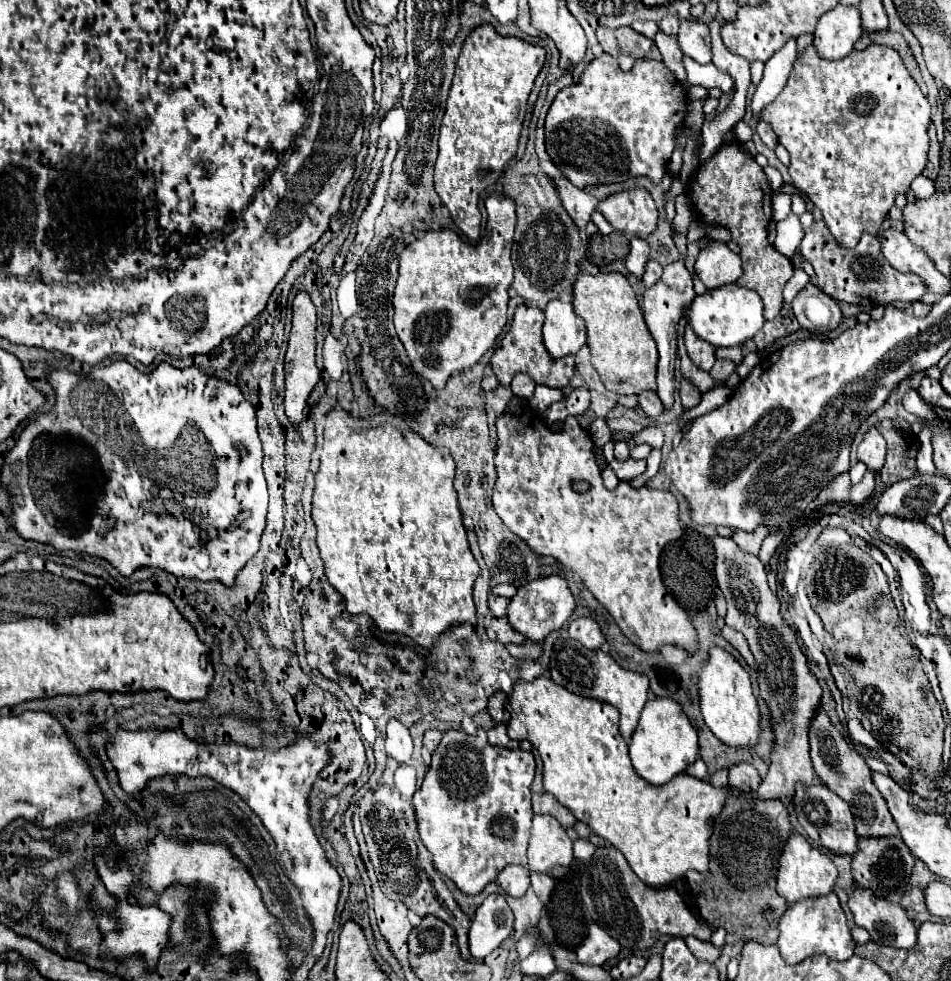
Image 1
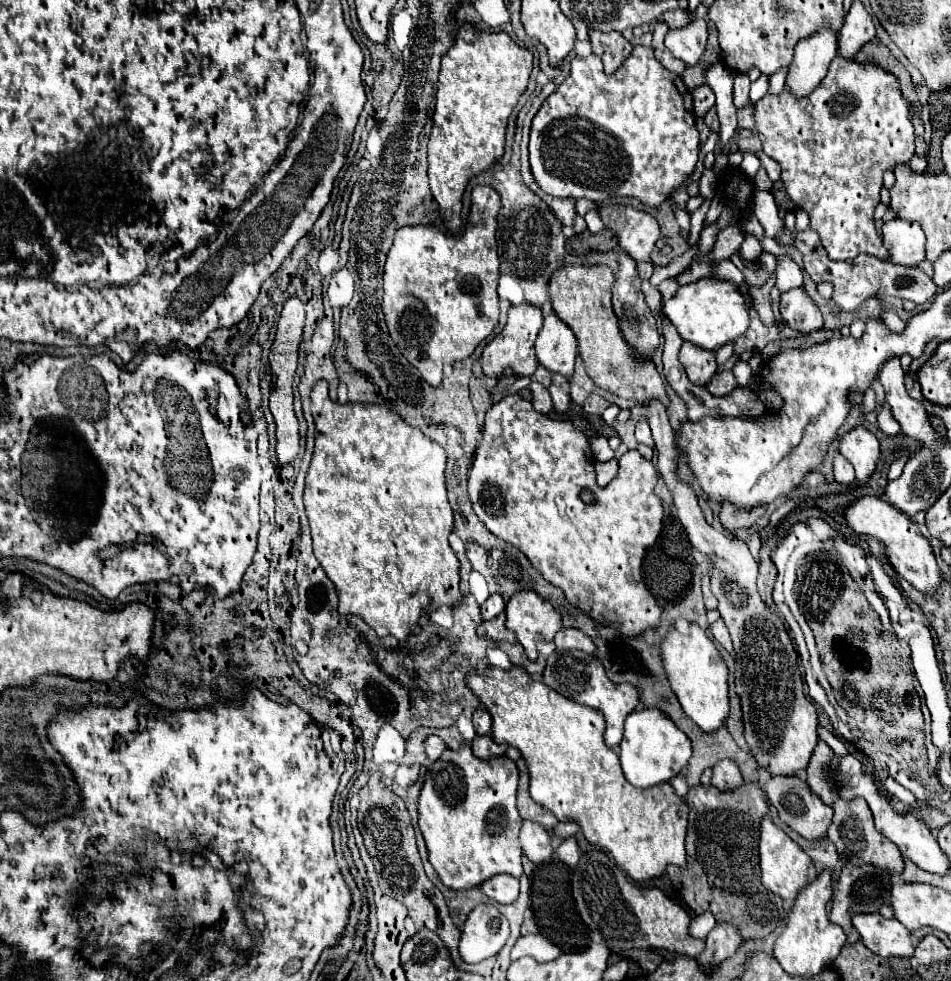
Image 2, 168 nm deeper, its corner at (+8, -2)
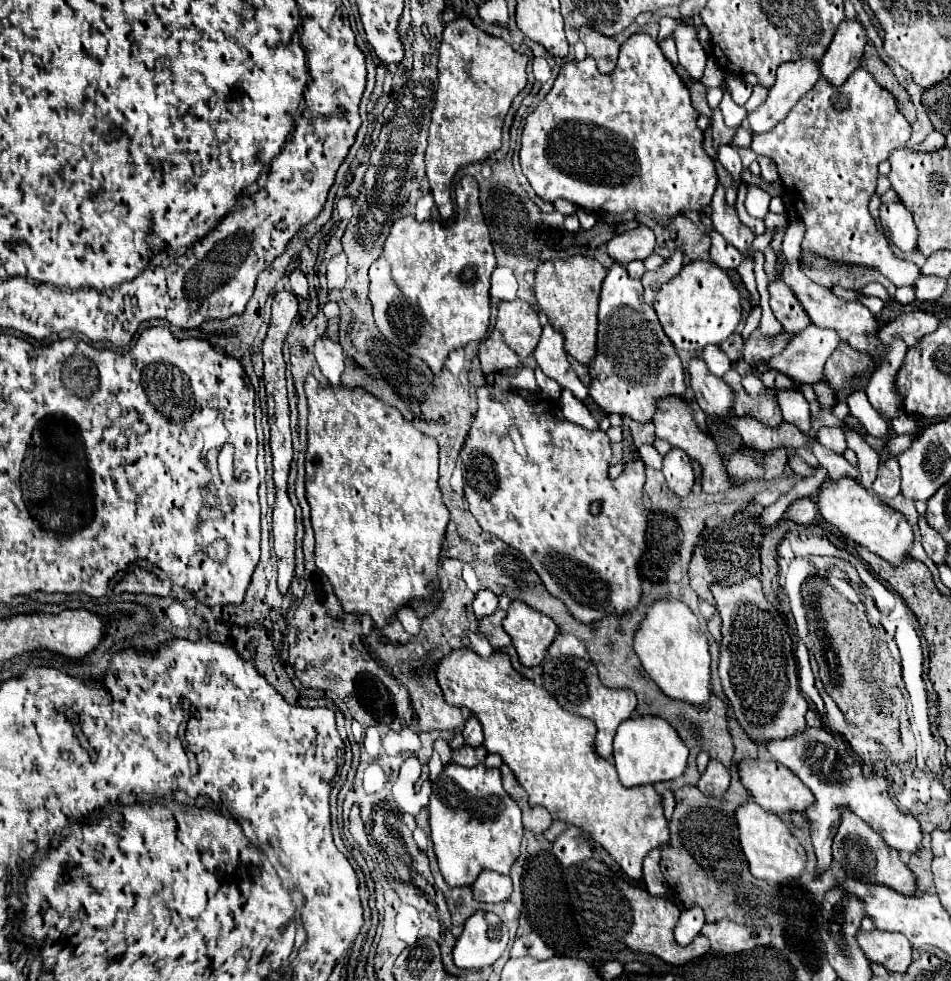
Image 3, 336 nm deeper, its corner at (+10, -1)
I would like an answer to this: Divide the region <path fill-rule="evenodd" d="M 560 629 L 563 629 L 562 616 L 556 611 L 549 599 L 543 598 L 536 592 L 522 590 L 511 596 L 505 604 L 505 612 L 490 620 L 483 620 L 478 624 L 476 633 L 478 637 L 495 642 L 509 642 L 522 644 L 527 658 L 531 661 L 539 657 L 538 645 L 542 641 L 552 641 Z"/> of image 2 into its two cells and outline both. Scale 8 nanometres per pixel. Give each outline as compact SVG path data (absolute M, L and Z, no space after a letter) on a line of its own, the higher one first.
M529 590L511 596L505 604L505 617L505 626L516 634L531 661L539 657L539 643L554 640L556 633L563 629L562 616L552 602Z
M505 612L500 613L494 619L483 620L476 628L477 636L495 642L507 641L509 643L516 643L516 634L505 626L505 622Z

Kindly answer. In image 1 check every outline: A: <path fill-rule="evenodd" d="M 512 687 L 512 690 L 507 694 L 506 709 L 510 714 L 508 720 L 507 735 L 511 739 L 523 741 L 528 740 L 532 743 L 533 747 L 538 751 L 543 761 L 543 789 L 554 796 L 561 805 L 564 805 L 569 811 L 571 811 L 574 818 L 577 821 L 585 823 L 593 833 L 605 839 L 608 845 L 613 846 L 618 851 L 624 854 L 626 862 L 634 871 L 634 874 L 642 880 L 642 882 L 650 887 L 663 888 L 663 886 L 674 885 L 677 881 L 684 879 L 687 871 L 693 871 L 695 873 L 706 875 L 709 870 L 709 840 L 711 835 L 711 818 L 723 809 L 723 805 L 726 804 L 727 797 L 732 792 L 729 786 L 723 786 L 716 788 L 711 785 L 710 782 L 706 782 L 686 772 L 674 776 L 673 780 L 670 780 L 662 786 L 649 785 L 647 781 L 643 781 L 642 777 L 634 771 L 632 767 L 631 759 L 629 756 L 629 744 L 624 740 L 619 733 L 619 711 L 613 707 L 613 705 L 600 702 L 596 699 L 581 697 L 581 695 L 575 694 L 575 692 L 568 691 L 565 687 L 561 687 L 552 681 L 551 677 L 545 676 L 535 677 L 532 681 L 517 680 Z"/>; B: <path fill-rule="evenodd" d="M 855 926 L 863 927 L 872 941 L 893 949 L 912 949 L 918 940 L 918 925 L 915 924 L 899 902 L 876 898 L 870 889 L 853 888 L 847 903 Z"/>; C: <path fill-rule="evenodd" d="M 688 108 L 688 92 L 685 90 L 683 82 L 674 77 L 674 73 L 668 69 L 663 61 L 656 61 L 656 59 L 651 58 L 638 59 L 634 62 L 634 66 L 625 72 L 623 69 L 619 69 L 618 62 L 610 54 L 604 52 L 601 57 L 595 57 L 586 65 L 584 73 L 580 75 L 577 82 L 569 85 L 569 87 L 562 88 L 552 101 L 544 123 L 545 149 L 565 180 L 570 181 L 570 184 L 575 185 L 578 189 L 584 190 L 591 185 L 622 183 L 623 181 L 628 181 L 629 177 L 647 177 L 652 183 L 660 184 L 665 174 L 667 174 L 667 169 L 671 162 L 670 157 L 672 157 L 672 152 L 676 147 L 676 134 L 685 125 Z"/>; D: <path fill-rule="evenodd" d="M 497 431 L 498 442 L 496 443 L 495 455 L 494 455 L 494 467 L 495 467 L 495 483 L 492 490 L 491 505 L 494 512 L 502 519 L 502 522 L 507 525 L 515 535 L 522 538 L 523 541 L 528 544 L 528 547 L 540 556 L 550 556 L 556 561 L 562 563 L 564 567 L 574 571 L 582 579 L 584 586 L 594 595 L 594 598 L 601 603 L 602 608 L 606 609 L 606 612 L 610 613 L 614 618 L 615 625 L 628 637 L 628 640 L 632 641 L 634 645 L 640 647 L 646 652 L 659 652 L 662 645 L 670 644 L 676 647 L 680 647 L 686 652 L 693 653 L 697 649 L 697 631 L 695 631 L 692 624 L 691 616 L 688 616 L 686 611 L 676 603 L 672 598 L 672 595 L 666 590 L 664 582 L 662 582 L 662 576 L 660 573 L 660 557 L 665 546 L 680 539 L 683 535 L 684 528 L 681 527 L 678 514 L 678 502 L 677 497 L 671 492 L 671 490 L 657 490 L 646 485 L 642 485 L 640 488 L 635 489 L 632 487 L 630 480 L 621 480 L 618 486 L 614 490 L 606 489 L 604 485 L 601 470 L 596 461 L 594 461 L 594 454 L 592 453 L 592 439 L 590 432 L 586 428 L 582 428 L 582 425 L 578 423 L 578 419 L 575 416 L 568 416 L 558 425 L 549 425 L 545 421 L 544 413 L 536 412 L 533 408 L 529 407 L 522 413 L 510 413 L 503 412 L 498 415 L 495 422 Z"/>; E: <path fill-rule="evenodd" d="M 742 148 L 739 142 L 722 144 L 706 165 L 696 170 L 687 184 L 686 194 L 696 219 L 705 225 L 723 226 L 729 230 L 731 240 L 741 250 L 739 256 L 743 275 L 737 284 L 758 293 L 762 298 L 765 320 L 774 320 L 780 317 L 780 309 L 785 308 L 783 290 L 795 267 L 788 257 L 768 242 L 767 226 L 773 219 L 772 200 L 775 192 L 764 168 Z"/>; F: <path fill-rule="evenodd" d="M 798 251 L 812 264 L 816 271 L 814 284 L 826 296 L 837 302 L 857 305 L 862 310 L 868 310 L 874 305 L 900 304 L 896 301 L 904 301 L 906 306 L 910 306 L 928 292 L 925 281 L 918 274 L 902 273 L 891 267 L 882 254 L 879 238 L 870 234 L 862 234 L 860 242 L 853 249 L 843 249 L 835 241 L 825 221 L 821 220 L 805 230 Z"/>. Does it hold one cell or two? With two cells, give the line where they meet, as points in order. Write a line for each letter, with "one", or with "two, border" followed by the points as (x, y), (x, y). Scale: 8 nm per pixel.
A: one
B: one
C: one
D: one
E: one
F: one

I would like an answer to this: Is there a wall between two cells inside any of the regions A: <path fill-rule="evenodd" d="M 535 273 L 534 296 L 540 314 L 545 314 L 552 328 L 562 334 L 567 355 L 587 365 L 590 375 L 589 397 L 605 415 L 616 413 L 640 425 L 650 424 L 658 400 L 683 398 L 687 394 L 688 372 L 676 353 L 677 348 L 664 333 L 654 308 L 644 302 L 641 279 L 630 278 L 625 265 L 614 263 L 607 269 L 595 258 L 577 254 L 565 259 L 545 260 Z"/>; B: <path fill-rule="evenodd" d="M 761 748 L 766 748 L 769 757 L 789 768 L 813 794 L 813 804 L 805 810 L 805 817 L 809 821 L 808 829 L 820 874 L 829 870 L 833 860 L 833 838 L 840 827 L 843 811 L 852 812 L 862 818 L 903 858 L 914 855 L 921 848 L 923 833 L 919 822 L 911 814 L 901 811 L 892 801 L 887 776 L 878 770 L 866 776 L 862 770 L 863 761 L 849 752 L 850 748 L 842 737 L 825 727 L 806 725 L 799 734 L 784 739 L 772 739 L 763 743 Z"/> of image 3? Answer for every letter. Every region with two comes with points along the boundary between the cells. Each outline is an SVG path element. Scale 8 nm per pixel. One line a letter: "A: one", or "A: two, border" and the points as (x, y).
A: two, border (607, 269), (601, 282), (597, 302), (595, 355), (587, 365)
B: one

